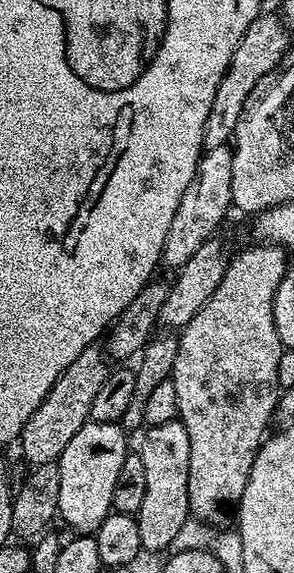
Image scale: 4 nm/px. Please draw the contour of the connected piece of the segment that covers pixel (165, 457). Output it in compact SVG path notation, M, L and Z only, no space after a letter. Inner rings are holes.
M182 421L150 426L142 434L143 442L137 445L141 463L145 463L145 500L137 514L141 543L149 554L158 549L171 549L177 539L177 531L191 517L189 507L189 431Z

